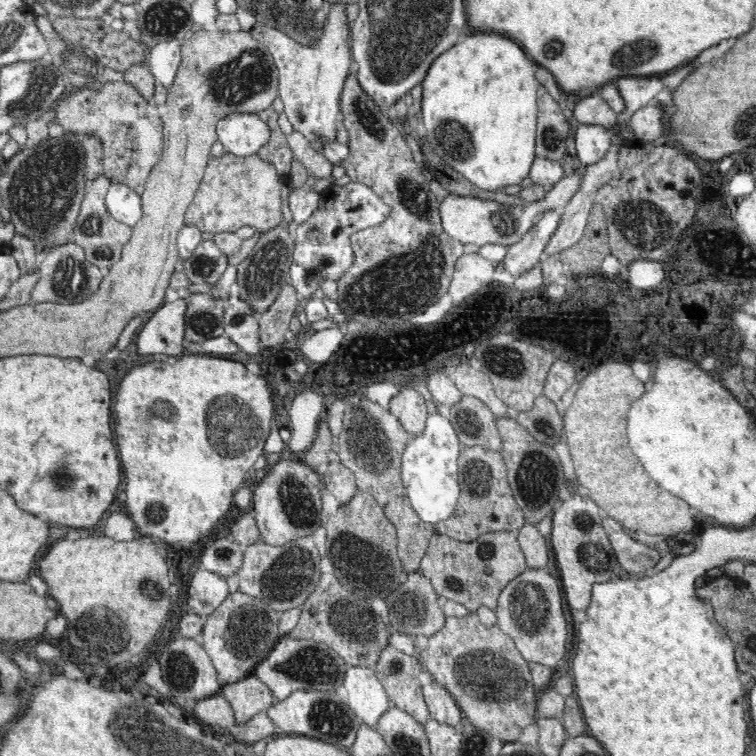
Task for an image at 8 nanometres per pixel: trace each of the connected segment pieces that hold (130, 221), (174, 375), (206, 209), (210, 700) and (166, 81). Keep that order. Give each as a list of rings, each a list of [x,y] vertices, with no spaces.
[[[111,183],[104,202],[110,215],[131,229],[142,216],[141,196],[128,185]]]
[[[190,354],[190,356],[180,356],[180,358],[174,358],[174,360],[148,360],[148,362],[142,362],[142,364],[138,364],[138,366],[134,366],[134,370],[132,370],[132,374],[130,374],[130,370],[128,370],[128,374],[122,378],[122,382],[120,382],[120,386],[116,388],[116,392],[114,392],[114,402],[112,402],[112,414],[114,414],[114,442],[116,442],[116,446],[118,446],[118,456],[120,456],[120,469],[121,474],[124,474],[124,494],[126,494],[126,510],[124,512],[128,512],[128,516],[131,518],[131,521],[135,524],[135,528],[140,532],[141,535],[146,535],[152,538],[154,541],[165,541],[169,544],[169,546],[180,546],[180,544],[184,544],[184,546],[188,546],[188,544],[196,544],[196,542],[200,542],[200,540],[204,540],[204,538],[208,538],[212,536],[212,530],[219,526],[219,529],[223,526],[224,520],[228,518],[228,512],[230,512],[230,508],[232,508],[232,504],[234,504],[233,496],[236,493],[236,490],[241,487],[251,487],[252,479],[250,478],[250,473],[256,468],[266,467],[263,462],[263,441],[267,438],[267,435],[270,434],[270,431],[274,426],[274,400],[273,391],[268,389],[266,380],[264,380],[263,376],[258,376],[254,374],[250,374],[246,372],[246,367],[240,361],[233,361],[232,359],[224,360],[224,357],[213,357],[213,356],[202,356],[202,354]]]
[[[225,152],[221,158],[209,159],[192,202],[186,209],[185,223],[194,224],[202,233],[237,233],[248,226],[266,232],[282,222],[282,190],[284,177],[270,163],[256,155],[236,157]]]
[[[221,693],[198,699],[194,703],[193,711],[196,718],[210,728],[227,728],[233,731],[239,725],[230,703]]]
[[[183,39],[159,41],[158,44],[146,52],[148,66],[156,81],[161,82],[167,90],[170,90],[171,82],[174,80],[175,71],[181,58],[181,43]]]

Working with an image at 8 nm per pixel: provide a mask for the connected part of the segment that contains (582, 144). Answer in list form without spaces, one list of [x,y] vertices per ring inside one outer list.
[[[579,124],[575,133],[578,168],[595,164],[603,159],[612,146],[612,129],[592,124]]]

